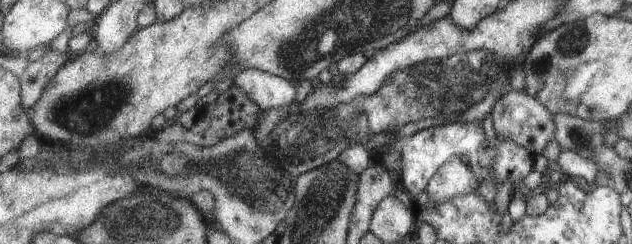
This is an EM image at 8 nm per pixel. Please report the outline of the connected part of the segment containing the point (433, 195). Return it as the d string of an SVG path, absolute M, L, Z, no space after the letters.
M458 156L445 160L430 177L425 186L428 198L444 202L453 196L460 196L478 187L477 178L472 169L465 165Z

